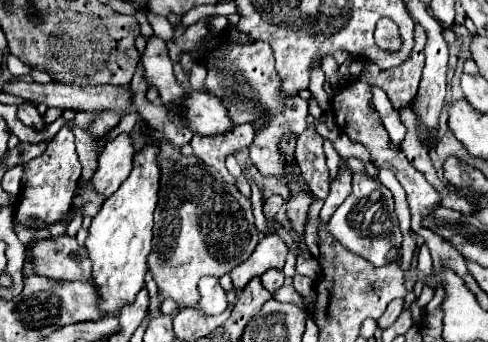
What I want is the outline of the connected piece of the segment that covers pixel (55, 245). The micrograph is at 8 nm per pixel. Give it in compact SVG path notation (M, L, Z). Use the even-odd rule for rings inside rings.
M58 236L58 238L44 238L32 240L24 260L34 264L36 274L48 276L54 280L80 280L92 284L92 264L76 238L72 236Z

